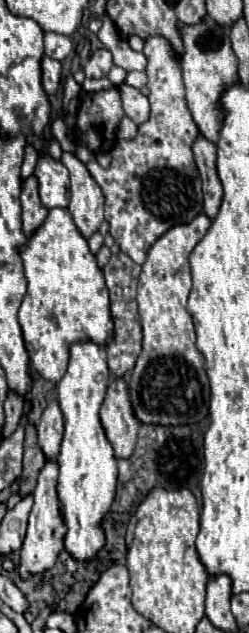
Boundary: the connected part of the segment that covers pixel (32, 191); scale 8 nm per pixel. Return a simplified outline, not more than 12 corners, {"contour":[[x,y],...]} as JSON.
{"contour":[[36,177],[26,179],[22,231],[30,239],[48,213],[40,203]]}

